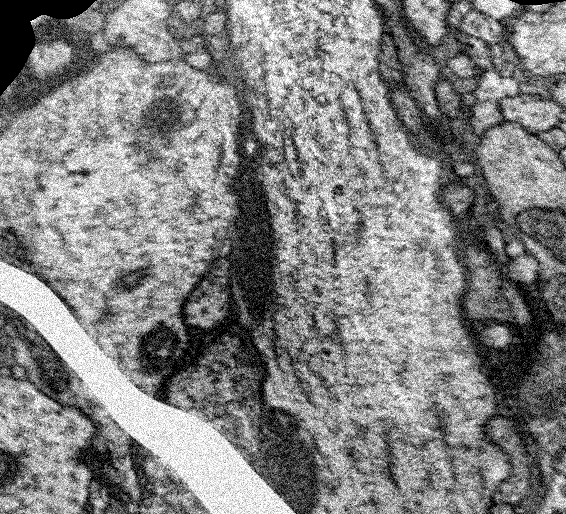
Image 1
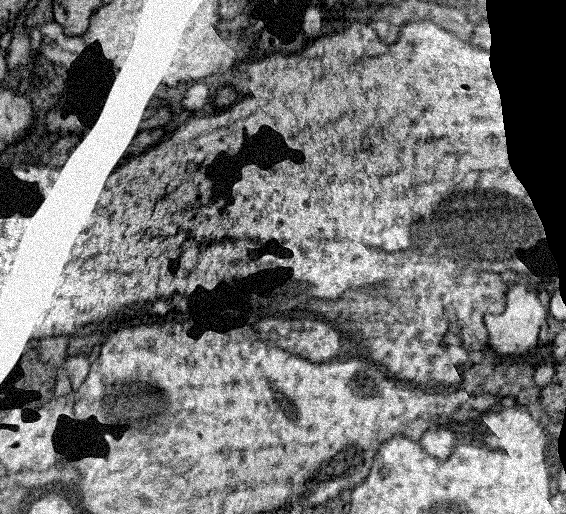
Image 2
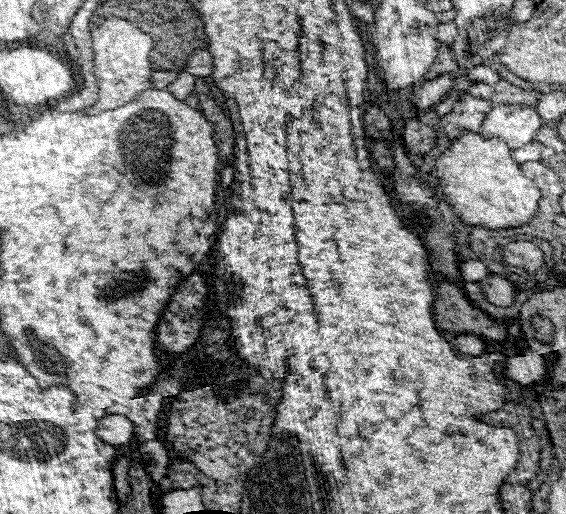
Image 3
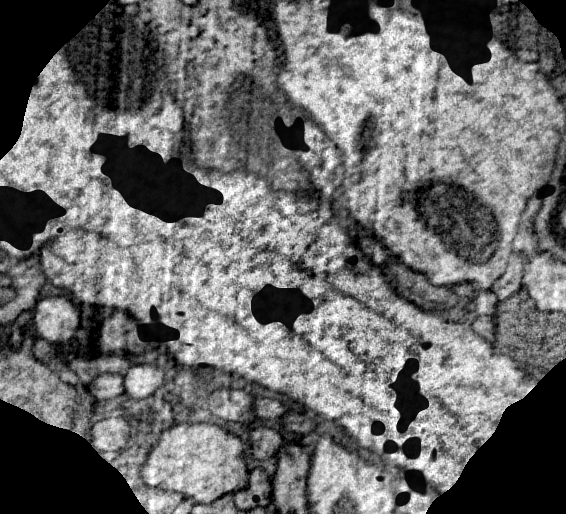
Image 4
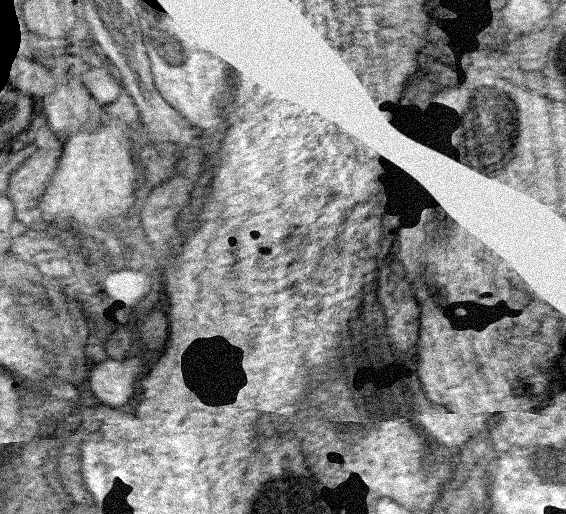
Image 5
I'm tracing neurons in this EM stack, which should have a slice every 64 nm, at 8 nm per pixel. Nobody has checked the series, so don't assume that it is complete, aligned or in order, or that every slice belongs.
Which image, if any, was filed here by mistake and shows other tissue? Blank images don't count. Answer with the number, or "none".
none

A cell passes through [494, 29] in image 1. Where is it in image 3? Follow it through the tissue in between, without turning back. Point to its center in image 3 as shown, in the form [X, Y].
[448, 32]

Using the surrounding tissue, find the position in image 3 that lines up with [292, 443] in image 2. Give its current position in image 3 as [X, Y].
[65, 293]

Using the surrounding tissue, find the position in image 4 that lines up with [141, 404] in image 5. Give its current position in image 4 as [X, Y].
[61, 285]

